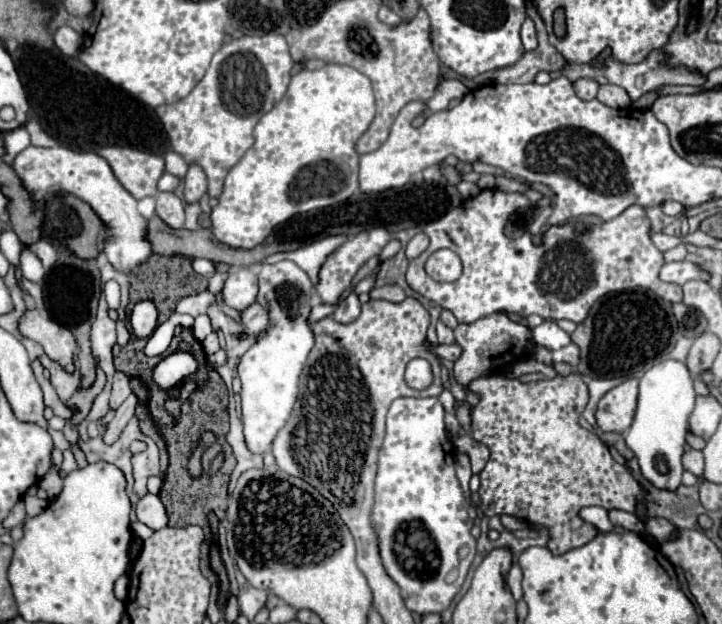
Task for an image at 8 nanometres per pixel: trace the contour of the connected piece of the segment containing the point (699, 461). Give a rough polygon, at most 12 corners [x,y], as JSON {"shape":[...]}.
{"shape":[[696,449],[682,457],[684,469],[702,477],[704,455]]}

